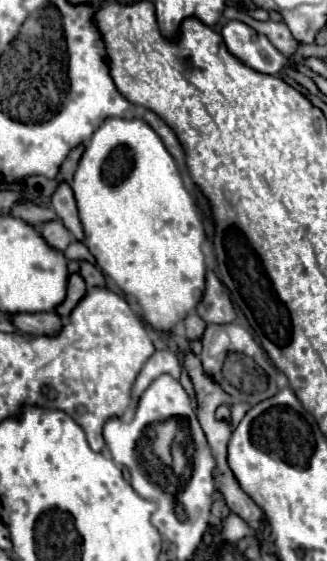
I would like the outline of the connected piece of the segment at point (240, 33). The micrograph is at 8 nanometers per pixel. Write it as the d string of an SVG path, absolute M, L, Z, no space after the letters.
M230 20L222 28L222 38L238 60L262 74L278 74L284 66L290 66L288 58L280 54L264 34L240 20Z

